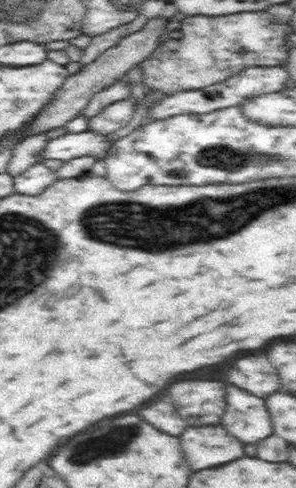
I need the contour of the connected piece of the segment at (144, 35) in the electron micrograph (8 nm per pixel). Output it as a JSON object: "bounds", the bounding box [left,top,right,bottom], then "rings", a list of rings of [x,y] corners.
{"bounds":[25,18,168,136],"rings":[[[152,18],[145,24],[145,28],[141,32],[131,34],[132,36],[125,38],[117,47],[101,54],[93,64],[83,67],[74,75],[71,74],[63,86],[55,92],[55,98],[47,104],[38,120],[31,122],[31,128],[25,128],[25,136],[27,134],[45,133],[52,128],[63,127],[73,118],[80,116],[87,109],[95,94],[111,86],[115,81],[125,76],[131,68],[138,67],[143,60],[147,60],[151,54],[155,53],[155,50],[161,44],[160,38],[167,23],[168,20],[164,20],[164,18]]]}

